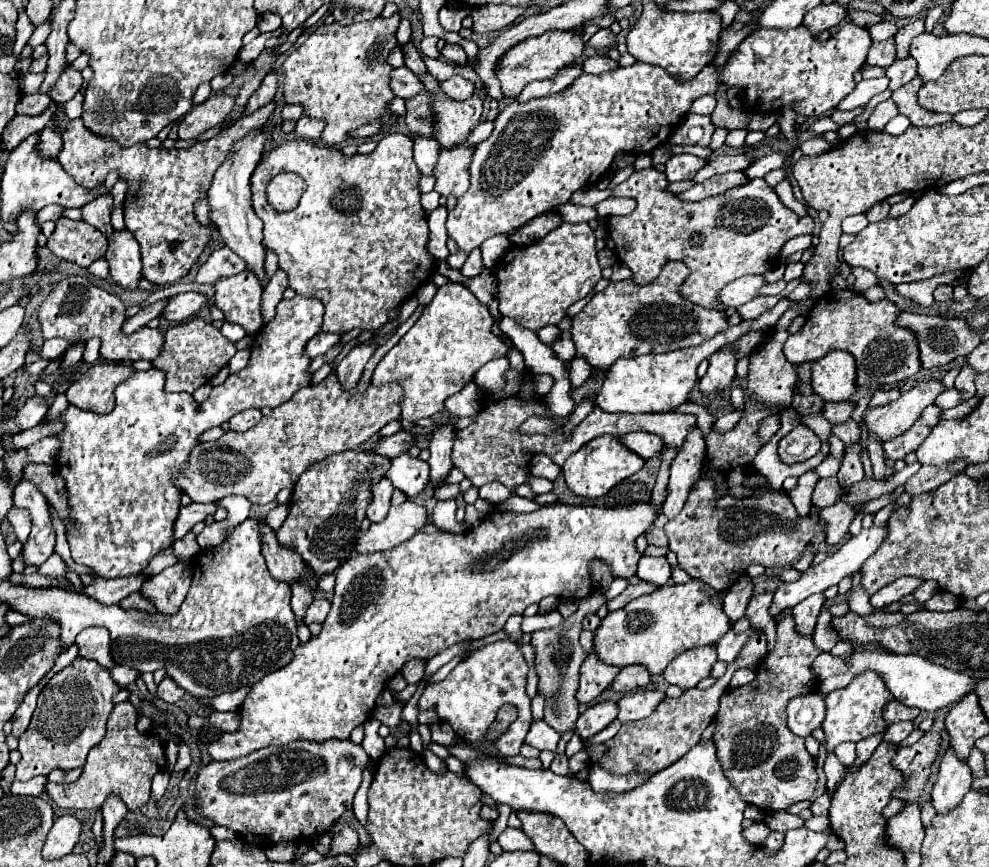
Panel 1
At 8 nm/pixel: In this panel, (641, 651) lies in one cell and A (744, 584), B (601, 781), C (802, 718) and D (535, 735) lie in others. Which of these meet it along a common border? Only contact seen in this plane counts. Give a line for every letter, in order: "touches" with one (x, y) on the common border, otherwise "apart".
A: touches (725, 612)
B: apart
C: apart
D: apart

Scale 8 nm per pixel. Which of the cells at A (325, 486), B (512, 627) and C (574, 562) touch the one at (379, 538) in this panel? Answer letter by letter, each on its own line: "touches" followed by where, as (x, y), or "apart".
A: touches (356, 541)
B: apart
C: touches (389, 548)

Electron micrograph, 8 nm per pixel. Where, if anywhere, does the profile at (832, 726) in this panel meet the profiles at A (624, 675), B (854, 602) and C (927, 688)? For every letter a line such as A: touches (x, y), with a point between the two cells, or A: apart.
A: apart
B: apart
C: touches (863, 672)

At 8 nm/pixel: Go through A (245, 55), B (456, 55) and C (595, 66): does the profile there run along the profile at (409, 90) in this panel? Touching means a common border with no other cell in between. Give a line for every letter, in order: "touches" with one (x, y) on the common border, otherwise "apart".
A: apart
B: apart
C: apart

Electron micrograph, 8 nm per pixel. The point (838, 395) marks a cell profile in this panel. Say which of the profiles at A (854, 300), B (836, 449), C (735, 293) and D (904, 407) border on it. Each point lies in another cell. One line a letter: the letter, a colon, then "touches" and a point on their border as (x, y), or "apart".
A: touches (850, 354)
B: apart
C: apart
D: apart

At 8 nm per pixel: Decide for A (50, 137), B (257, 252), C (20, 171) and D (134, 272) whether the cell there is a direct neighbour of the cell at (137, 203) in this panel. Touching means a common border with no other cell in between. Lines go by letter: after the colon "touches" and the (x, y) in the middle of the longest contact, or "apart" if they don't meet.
A: touches (61, 146)
B: touches (227, 156)
C: touches (74, 179)
D: touches (139, 251)

